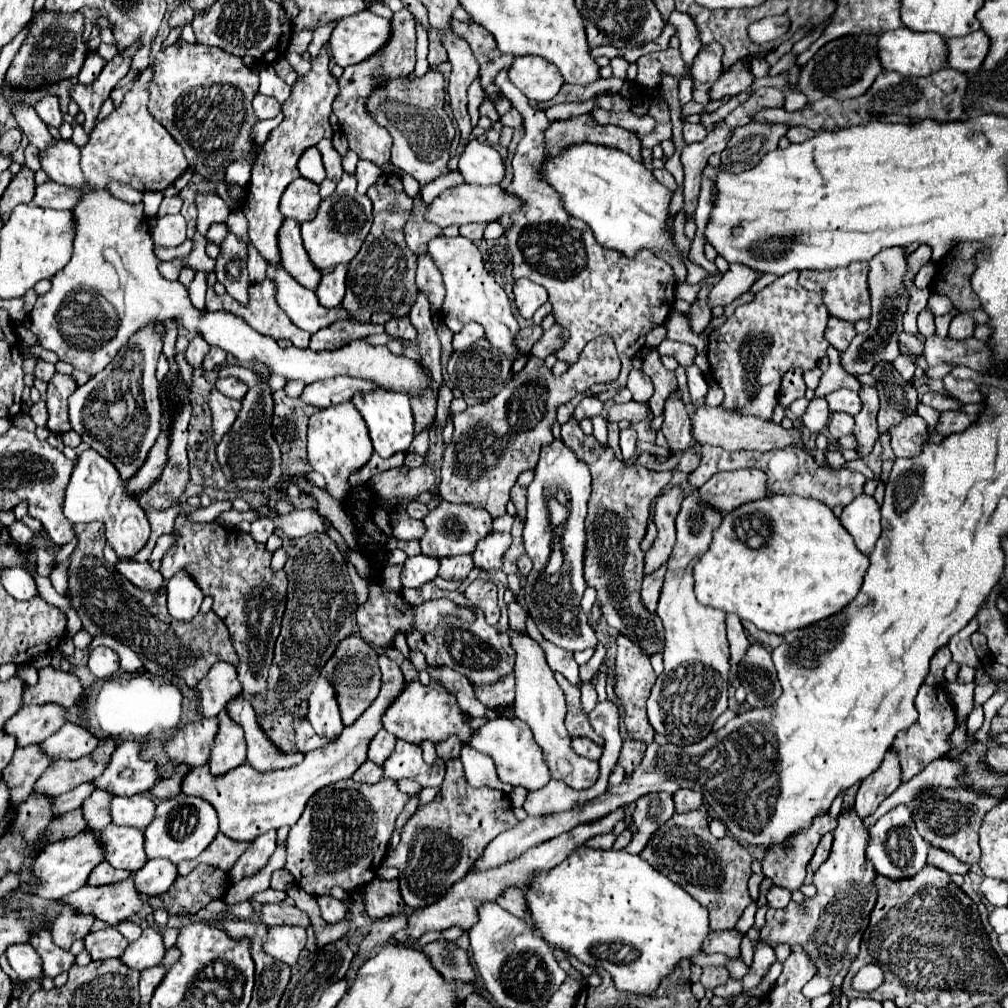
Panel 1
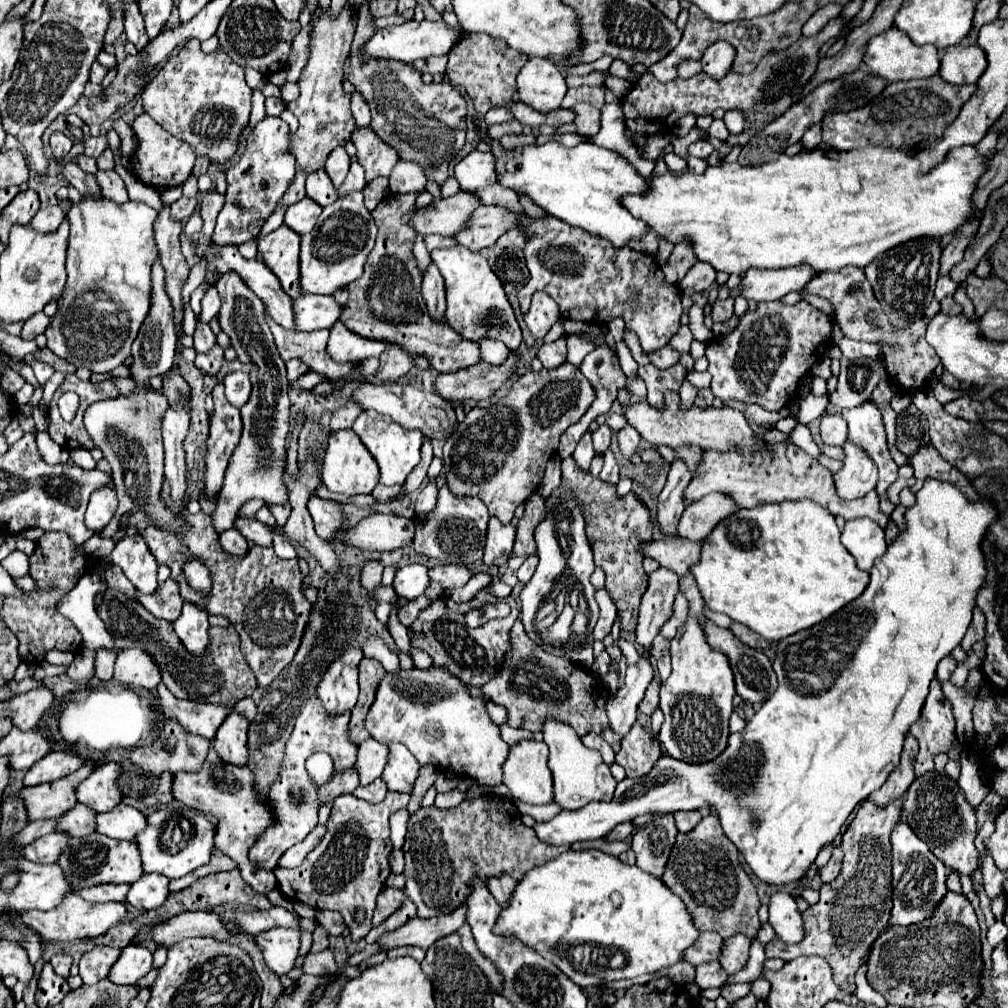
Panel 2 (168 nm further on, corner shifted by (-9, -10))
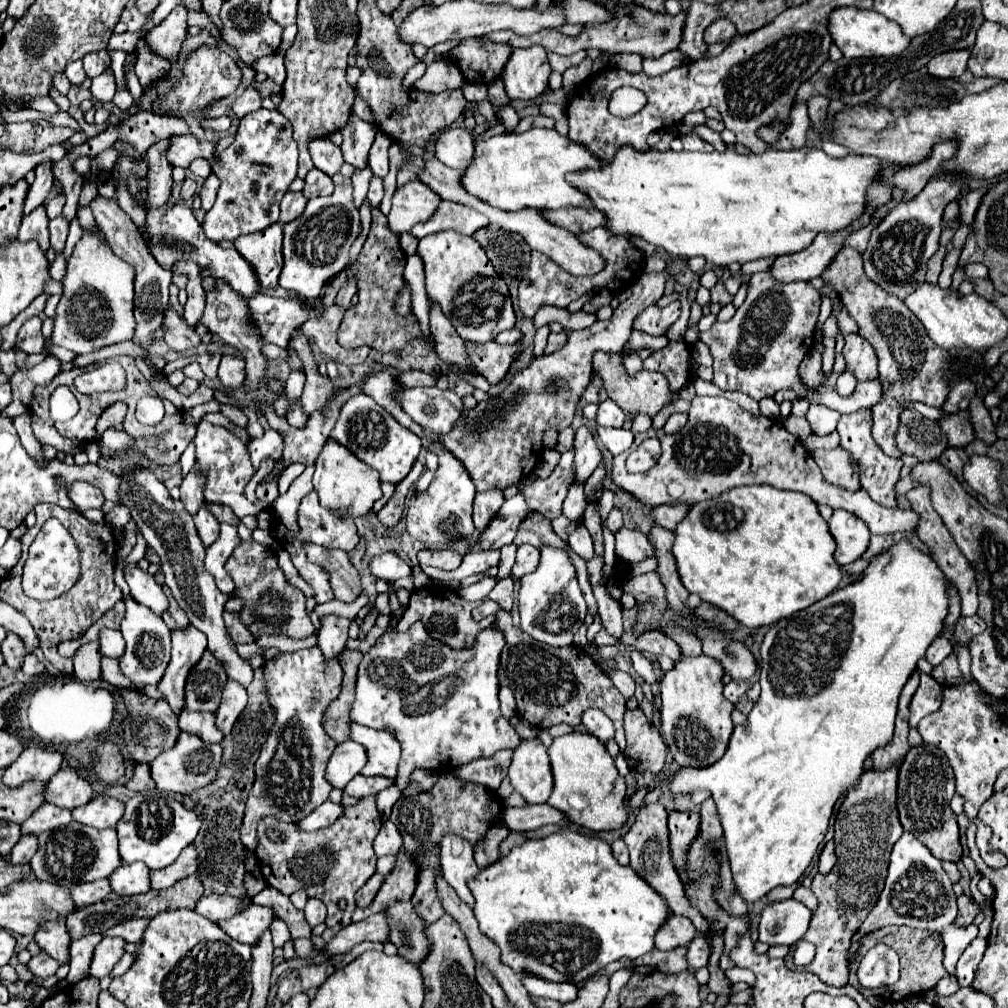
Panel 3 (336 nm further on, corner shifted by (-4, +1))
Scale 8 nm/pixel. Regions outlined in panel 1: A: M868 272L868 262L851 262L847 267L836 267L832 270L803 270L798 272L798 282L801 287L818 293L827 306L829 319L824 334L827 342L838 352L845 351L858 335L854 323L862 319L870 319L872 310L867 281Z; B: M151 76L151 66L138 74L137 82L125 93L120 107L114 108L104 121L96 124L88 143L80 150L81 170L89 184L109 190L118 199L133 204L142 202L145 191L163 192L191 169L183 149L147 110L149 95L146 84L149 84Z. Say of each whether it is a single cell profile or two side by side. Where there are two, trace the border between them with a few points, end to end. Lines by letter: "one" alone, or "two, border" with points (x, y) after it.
A: two, border (829, 316), (842, 318), (853, 324)
B: two, border (106, 188), (106, 185), (111, 180), (117, 180), (128, 184), (141, 194)

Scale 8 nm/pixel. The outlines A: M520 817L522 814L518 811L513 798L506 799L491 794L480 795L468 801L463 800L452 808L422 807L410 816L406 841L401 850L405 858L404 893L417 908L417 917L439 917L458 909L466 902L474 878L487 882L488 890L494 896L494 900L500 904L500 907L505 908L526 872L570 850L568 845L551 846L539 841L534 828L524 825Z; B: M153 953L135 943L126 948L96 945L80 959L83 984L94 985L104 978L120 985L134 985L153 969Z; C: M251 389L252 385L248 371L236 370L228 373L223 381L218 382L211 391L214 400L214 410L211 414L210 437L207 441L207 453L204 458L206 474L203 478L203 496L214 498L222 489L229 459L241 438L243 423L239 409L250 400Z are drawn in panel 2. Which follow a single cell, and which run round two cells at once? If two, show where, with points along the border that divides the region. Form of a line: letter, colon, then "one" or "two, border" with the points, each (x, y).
A: two, border (486, 881), (505, 872), (517, 882)
B: two, border (122, 949), (117, 959), (110, 966), (107, 973), (108, 977)
C: two, border (222, 381), (224, 396), (238, 410)

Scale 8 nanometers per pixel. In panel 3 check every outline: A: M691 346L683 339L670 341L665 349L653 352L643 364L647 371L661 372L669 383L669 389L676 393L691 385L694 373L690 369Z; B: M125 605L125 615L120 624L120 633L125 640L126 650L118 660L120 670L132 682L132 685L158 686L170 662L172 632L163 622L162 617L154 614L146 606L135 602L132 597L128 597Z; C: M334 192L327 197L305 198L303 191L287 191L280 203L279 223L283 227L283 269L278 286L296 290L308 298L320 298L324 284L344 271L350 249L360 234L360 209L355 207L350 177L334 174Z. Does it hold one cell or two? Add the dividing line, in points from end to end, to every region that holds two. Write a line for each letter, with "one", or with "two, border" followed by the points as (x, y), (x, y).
A: one
B: one
C: two, border (308, 199), (301, 213), (282, 225)

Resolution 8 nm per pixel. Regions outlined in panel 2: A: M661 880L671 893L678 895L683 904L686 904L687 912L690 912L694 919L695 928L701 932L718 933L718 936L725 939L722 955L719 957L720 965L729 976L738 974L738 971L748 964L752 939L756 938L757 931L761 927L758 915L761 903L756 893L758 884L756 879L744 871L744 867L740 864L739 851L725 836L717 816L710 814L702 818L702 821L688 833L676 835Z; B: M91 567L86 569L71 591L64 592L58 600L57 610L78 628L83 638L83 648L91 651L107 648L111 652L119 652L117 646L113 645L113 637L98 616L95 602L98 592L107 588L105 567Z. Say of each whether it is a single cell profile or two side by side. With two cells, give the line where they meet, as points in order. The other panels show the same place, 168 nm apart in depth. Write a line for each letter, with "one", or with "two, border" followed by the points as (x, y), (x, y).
A: two, border (751, 939), (740, 932), (733, 934), (725, 940)
B: one

